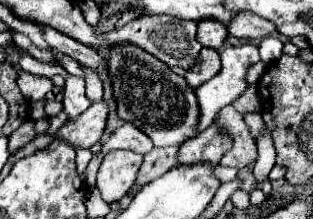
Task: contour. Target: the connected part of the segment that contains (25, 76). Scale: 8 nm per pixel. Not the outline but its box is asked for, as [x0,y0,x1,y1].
[17,70,53,102]

